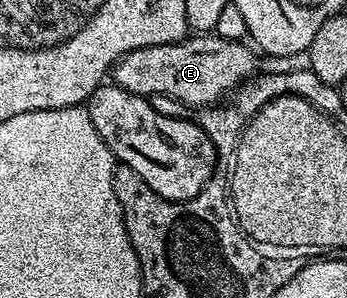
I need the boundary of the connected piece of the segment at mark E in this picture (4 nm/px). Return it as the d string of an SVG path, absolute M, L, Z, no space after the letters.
M189 36L179 42L135 48L113 63L111 82L112 85L123 88L132 94L138 94L141 98L152 99L153 95L162 94L171 96L176 102L182 102L187 108L209 108L220 103L217 101L224 94L231 93L230 95L232 95L242 83L254 77L253 69L257 66L258 55L248 45L246 45L247 47L245 45L244 41L232 42L216 36Z

